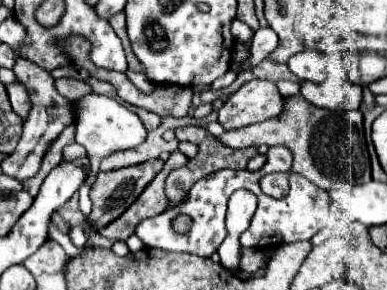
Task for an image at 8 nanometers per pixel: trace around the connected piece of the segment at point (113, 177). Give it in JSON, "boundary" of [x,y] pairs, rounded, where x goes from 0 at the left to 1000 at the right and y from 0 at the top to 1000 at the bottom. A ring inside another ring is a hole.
{"boundary":[[[393,548],[346,576],[320,576],[320,583],[300,583],[300,590],[279,590],[279,597],[253,597],[248,631],[238,638],[233,659],[233,686],[238,686],[238,734],[227,748],[227,769],[238,769],[248,790],[274,783],[279,769],[289,769],[300,748],[310,748],[357,679],[362,666],[377,652],[377,638],[388,631],[388,617],[403,610],[403,597],[419,583],[419,555],[413,548]]]}

